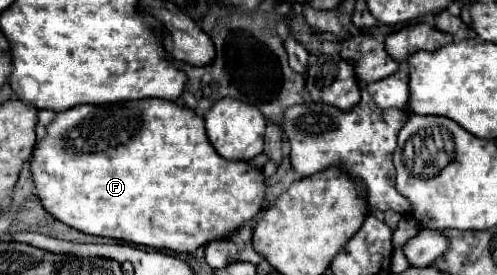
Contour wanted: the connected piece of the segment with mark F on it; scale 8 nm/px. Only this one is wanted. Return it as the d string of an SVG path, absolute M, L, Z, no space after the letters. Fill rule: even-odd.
M145 98L145 100L133 100L133 102L121 102L121 104L99 104L99 106L81 104L65 112L57 112L53 122L45 128L45 136L35 144L33 158L31 158L31 174L33 174L33 182L35 182L35 190L41 206L63 224L85 234L107 236L115 240L125 240L129 244L167 248L167 250L187 252L187 254L193 254L199 246L205 246L211 240L227 238L231 232L239 228L239 224L253 220L261 212L261 202L265 196L265 178L261 170L251 168L249 162L231 162L221 158L205 134L203 118L197 116L193 110L179 106L177 102L169 102L161 98Z

